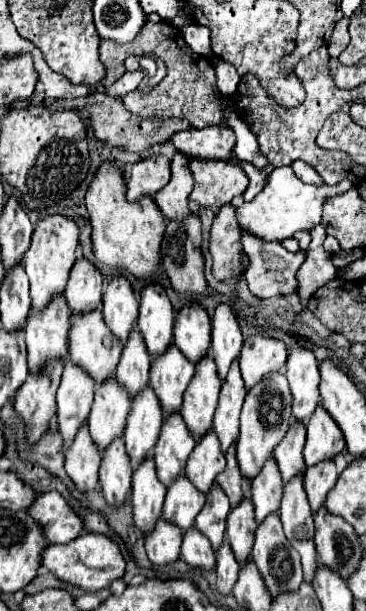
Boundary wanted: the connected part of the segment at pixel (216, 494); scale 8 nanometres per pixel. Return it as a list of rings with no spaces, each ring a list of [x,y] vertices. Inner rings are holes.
[[[214,483],[206,493],[206,505],[196,517],[196,527],[212,541],[214,549],[222,543],[228,511],[230,511],[230,503],[226,493],[220,489],[220,485]]]

